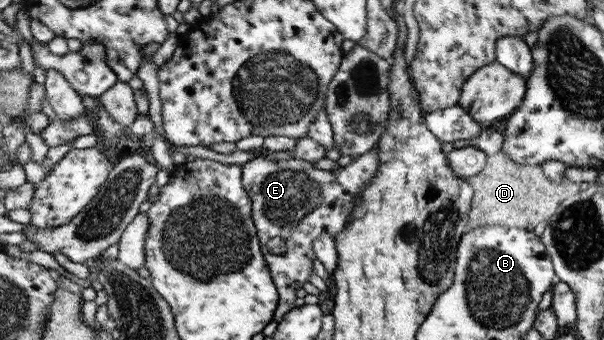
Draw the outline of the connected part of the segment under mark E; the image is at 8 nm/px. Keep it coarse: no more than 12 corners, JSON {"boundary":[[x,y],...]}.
{"boundary":[[376,145],[332,170],[243,165],[280,305],[309,283],[313,243],[348,229]]}

